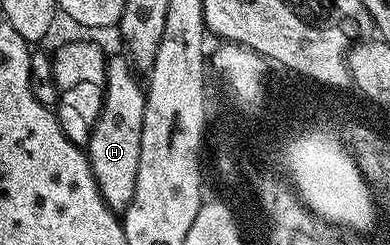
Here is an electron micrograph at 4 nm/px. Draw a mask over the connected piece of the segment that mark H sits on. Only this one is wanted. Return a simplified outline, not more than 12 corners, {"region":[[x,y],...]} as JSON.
{"region":[[124,57],[105,64],[87,143],[110,210],[135,196],[146,87]]}

